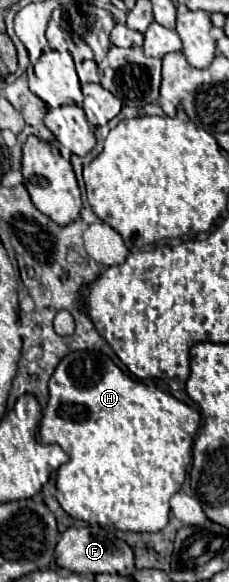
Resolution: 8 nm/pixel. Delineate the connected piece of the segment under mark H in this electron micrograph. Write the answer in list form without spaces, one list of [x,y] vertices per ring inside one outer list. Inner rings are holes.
[[[71,352],[71,354],[67,354],[59,362],[59,366],[55,368],[55,372],[49,380],[49,402],[43,410],[43,418],[41,418],[41,426],[39,426],[41,440],[47,442],[47,444],[59,444],[65,450],[65,454],[69,456],[69,462],[63,464],[57,470],[55,498],[59,500],[61,508],[69,516],[73,516],[77,520],[85,520],[89,524],[113,526],[113,528],[131,530],[131,532],[159,532],[159,530],[163,530],[169,522],[169,500],[175,492],[179,492],[179,488],[183,486],[183,482],[187,478],[187,466],[192,462],[193,436],[199,428],[199,422],[201,422],[201,414],[197,410],[193,410],[187,404],[179,402],[169,392],[163,392],[154,384],[146,384],[131,378],[119,366],[115,366],[109,356],[105,356],[101,352]]]

